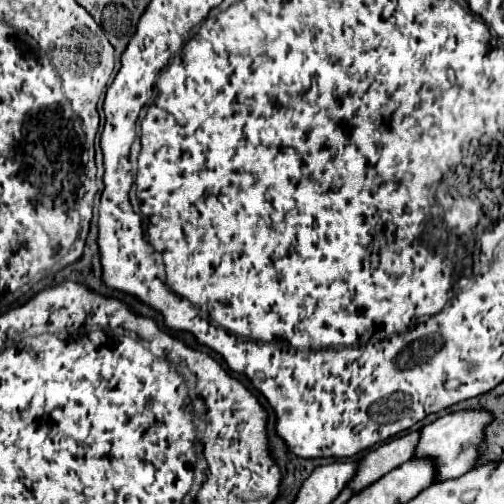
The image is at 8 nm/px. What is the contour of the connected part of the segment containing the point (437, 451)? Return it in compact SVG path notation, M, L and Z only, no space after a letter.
M460 409L438 417L434 423L424 425L420 431L420 443L416 447L416 455L432 455L436 463L440 463L438 481L448 477L460 477L474 469L480 459L480 447L486 441L486 427L492 423L492 413L484 409Z

